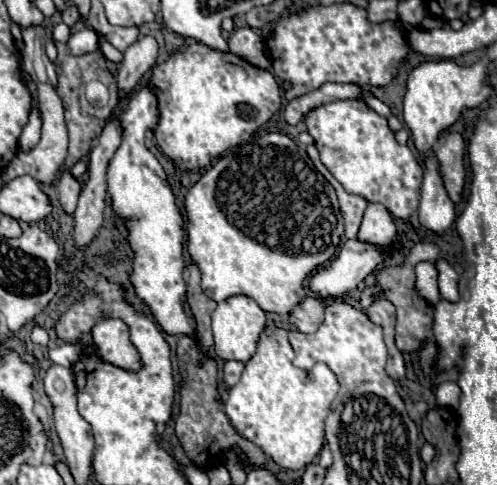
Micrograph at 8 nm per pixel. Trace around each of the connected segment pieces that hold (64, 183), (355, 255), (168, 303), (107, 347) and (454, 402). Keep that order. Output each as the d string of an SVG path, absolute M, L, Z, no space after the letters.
M68 171L58 181L58 193L60 193L60 203L62 203L64 211L72 213L76 209L76 201L78 201L78 195L80 195L80 185L76 183L76 179Z
M358 239L346 241L338 257L308 279L308 287L324 301L338 299L356 289L358 283L362 283L364 277L370 275L384 259L384 253L370 243L362 243Z
M142 87L118 113L122 143L108 163L108 193L114 211L128 223L128 241L134 251L134 271L130 281L140 299L148 303L154 319L166 333L194 337L194 317L186 303L186 283L182 277L182 215L174 203L174 193L158 159L146 149L144 135L158 123L158 103L150 89Z
M120 319L100 321L94 327L92 337L96 351L104 361L128 371L140 369L140 355L136 347L130 343L128 327L124 325L124 321Z
M454 381L438 385L438 389L436 389L436 403L440 407L456 409L458 407L458 399L460 399L460 389L458 389L458 385Z

